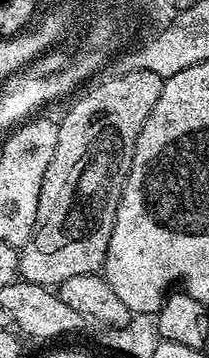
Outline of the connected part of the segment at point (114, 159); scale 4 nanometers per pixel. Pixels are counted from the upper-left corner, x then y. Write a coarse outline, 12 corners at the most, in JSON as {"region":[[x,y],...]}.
{"region":[[139,67],[58,121],[19,276],[105,262],[164,77]]}

